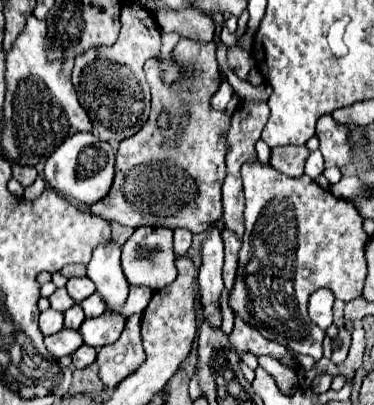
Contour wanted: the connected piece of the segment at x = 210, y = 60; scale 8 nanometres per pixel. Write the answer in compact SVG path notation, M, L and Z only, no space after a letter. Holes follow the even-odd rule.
M180 39L180 43L174 49L174 59L190 69L190 79L182 79L174 87L170 87L160 79L160 69L158 69L156 59L148 59L148 63L144 63L144 75L146 75L146 81L148 81L150 93L152 93L150 117L136 135L120 141L120 147L116 153L116 175L114 175L112 189L104 199L88 205L86 209L106 221L118 221L118 223L134 227L134 229L150 225L150 227L168 227L168 229L184 227L192 233L204 233L204 231L208 231L210 225L214 225L222 217L220 185L226 175L224 159L226 159L226 151L228 151L226 131L230 127L230 115L218 113L210 105L210 99L216 93L218 83L220 83L216 45L214 43L196 43L192 39ZM162 111L166 111L170 115L170 125L174 125L174 127L162 129L158 125L156 119L160 117Z

